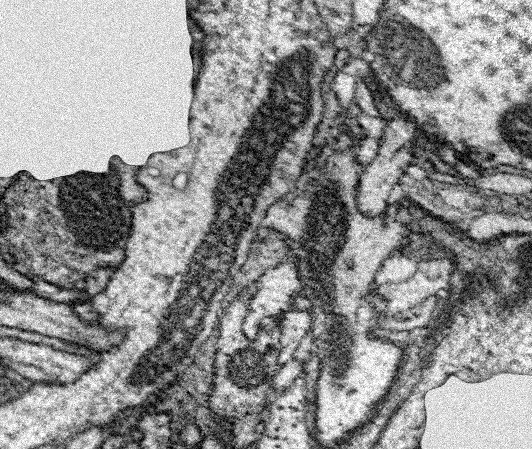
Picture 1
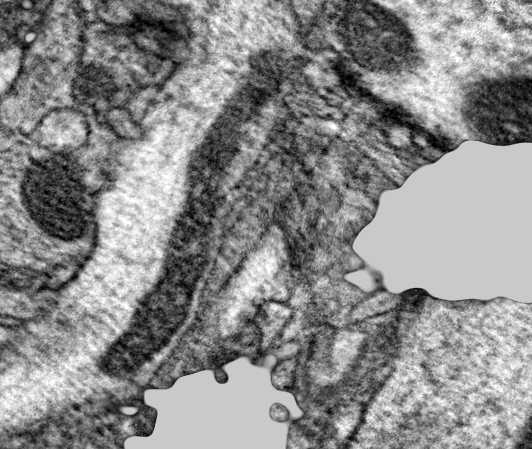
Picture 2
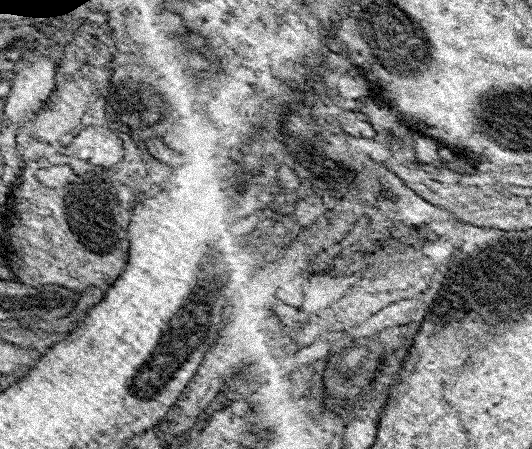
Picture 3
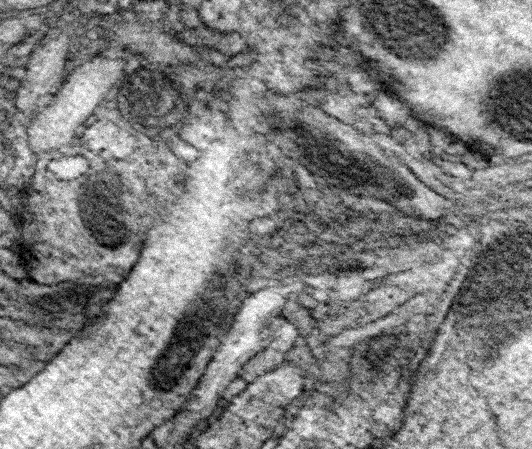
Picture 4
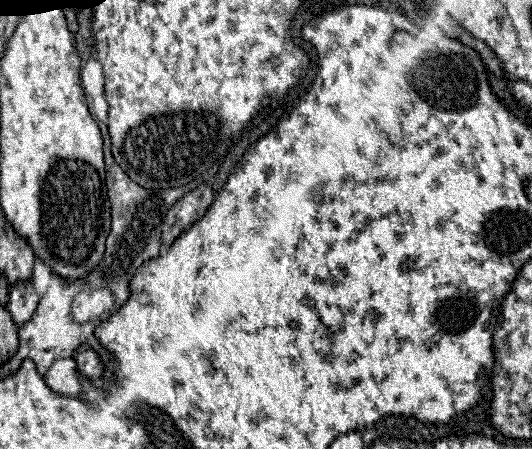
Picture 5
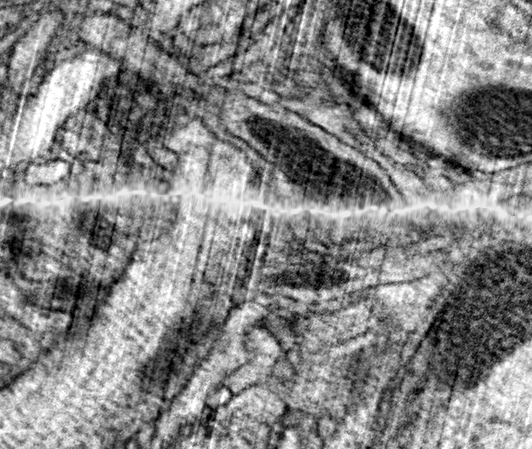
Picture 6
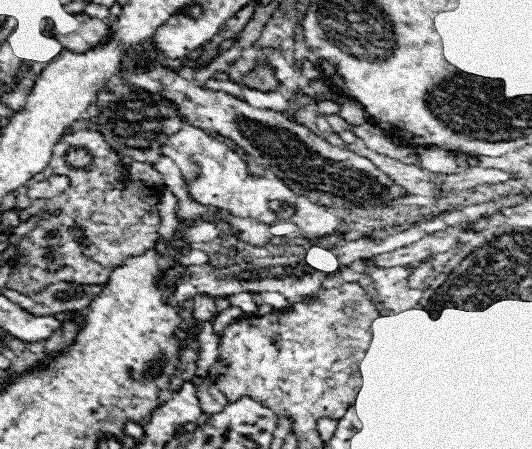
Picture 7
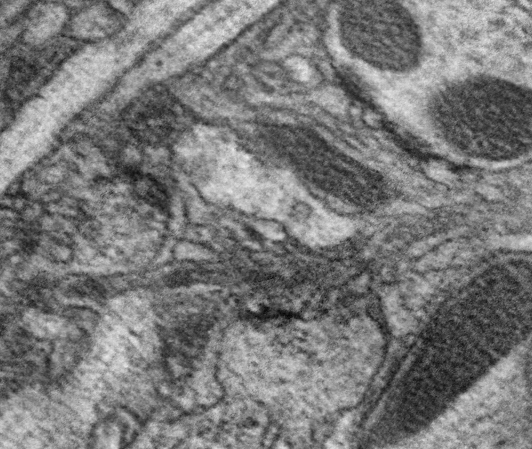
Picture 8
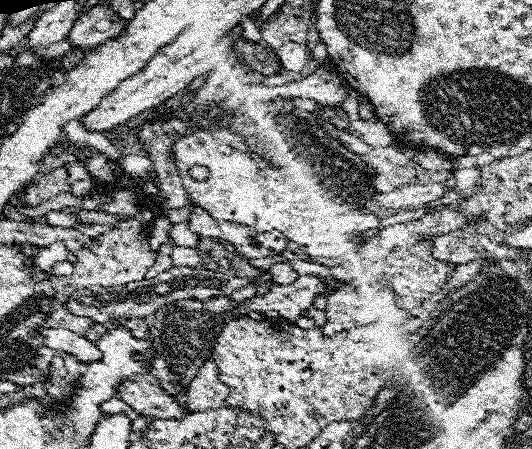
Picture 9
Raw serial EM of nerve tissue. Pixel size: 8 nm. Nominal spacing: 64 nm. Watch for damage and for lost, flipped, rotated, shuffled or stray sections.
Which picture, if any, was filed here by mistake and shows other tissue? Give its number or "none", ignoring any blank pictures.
5

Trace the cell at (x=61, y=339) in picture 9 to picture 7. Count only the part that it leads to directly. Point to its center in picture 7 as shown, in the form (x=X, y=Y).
(x=29, y=328)

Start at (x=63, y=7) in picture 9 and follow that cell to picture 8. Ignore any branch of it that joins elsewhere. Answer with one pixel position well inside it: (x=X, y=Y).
(x=55, y=18)

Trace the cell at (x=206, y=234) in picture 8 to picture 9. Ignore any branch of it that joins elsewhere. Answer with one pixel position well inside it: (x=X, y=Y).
(x=182, y=236)

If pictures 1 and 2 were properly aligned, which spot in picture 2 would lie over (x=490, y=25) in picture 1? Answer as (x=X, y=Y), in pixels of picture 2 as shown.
(x=467, y=3)

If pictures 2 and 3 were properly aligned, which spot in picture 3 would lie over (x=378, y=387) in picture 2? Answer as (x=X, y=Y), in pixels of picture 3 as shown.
(x=393, y=404)

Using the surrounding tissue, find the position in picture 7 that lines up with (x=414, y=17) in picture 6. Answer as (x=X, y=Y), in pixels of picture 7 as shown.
(x=392, y=7)

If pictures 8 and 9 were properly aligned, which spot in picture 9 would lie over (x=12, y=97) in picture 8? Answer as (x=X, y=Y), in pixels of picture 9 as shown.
(x=16, y=105)

